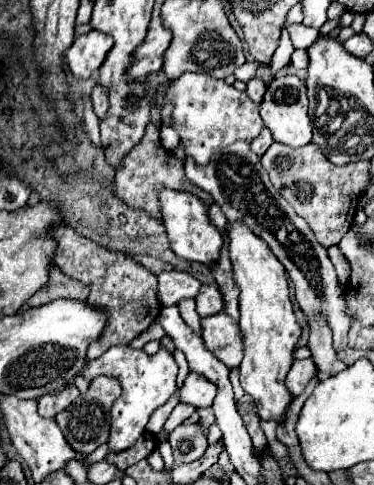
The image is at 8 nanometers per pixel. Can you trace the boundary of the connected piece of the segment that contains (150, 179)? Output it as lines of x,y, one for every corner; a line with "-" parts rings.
153,110
153,120
147,124
145,136
141,138
139,144
135,144
123,158
121,166
117,168
115,174
115,192
119,194
119,198
123,198
123,202
127,202
129,206
137,206
147,210
151,216
161,218
159,214
159,202
157,202
157,188
165,186
165,188
173,188
173,190
187,190
191,194
195,194
197,198
201,198
207,206
211,206
211,194
199,190
195,184
191,184
185,176
185,168
183,162
179,158
175,158
171,152
167,152
161,142
159,142
159,126
161,126
161,118
155,116
157,112

